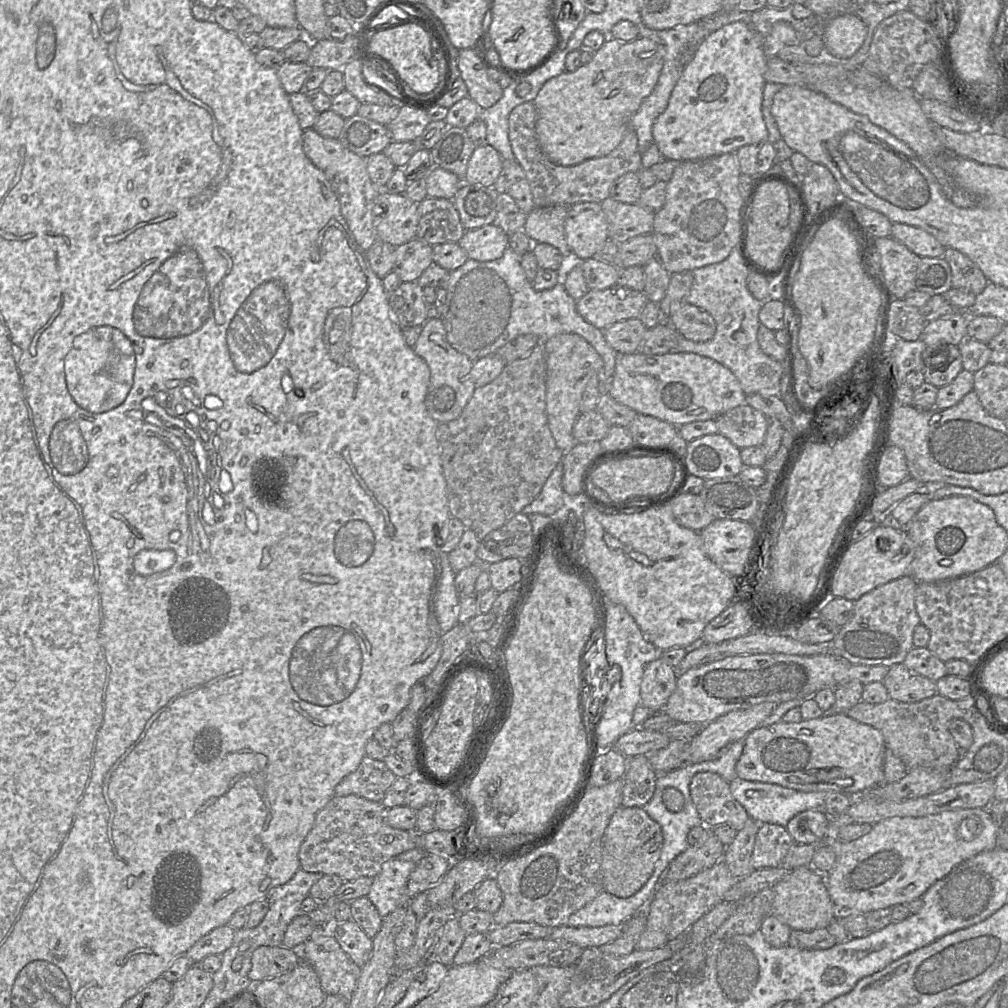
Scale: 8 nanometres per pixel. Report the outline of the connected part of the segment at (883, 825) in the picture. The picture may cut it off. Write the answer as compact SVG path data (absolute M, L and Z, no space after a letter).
M969 808L944 811L938 814L924 817L892 817L882 820L873 825L871 831L866 835L850 842L833 842L836 853L836 861L833 867L824 874L826 886L830 898L836 907L836 918L842 918L849 914L867 914L871 911L906 904L914 899L920 898L936 881L944 878L951 870L961 862L977 855L980 852L997 848L996 824L987 808Z

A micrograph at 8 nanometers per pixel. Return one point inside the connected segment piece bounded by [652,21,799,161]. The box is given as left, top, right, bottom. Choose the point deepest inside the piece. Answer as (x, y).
(715, 108)

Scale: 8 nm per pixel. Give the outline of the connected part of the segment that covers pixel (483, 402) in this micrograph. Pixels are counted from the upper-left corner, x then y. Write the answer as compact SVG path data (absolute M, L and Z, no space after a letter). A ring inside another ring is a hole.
M539 342L527 357L507 363L493 381L477 387L458 418L439 423L437 438L450 516L458 518L466 529L472 530L478 540L482 541L490 532L501 528L534 501L563 457L547 420L543 342Z

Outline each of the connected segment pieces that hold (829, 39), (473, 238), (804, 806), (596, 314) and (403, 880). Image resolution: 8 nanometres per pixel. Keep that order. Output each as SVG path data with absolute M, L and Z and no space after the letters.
M842 14L830 20L824 29L824 44L837 58L850 58L862 46L867 26L857 16Z
M489 224L466 230L458 243L469 259L487 262L503 256L509 247L509 235L500 227Z
M735 777L729 782L732 796L743 806L748 816L759 824L771 823L786 827L797 814L806 810L822 810L828 791L802 792L778 784L756 782Z
M616 285L605 290L589 290L576 301L576 309L587 322L604 330L616 322L638 318L647 302L643 291Z
M390 859L373 878L367 897L382 918L406 903L407 883L416 865L411 861Z

